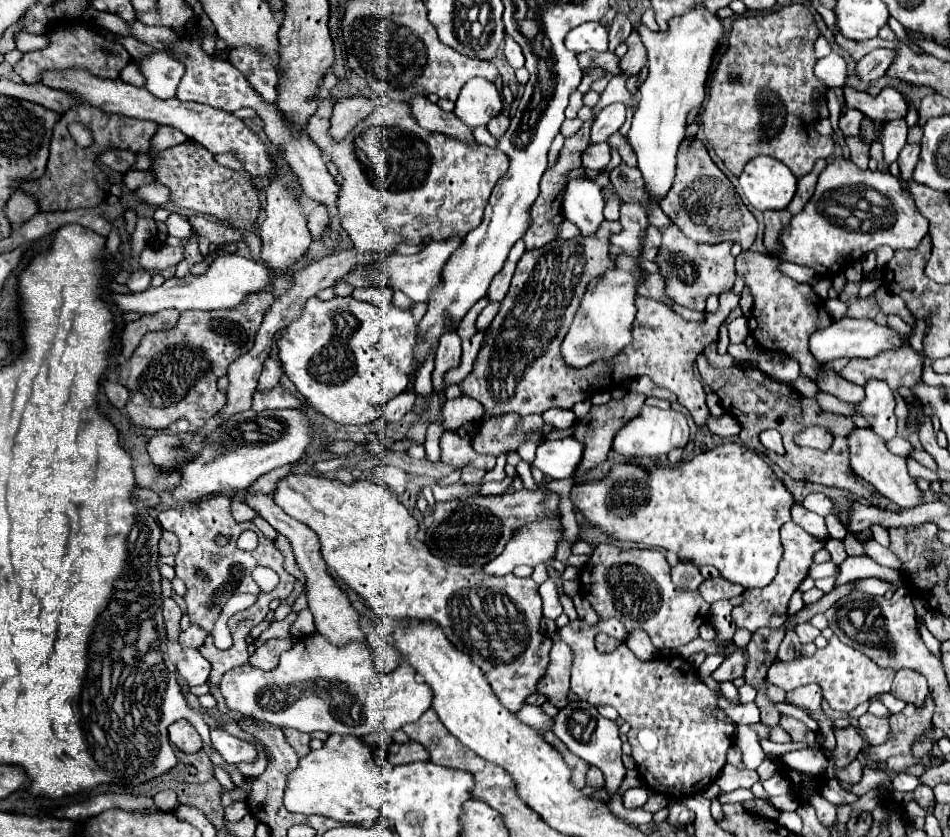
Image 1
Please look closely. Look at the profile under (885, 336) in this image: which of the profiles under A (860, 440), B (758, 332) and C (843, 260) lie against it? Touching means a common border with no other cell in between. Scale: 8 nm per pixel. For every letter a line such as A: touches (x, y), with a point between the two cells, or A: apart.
A: apart
B: touches (808, 342)
C: apart

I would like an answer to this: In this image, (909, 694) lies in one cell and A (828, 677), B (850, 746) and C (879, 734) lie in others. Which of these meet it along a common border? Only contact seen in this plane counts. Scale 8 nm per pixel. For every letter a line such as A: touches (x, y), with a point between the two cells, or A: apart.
A: touches (892, 681)
B: apart
C: apart

